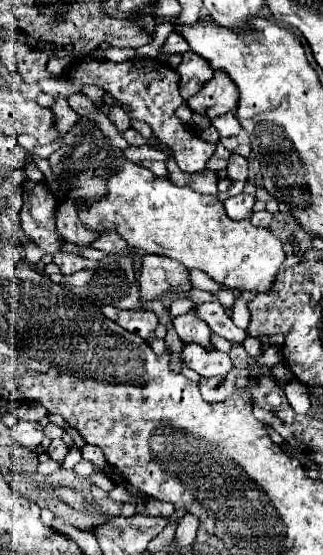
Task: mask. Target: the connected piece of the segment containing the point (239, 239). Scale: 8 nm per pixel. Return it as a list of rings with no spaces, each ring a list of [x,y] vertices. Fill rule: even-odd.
[[[124,162],[114,168],[106,178],[106,194],[86,206],[84,200],[76,200],[76,210],[88,230],[106,232],[102,222],[114,224],[118,236],[134,250],[178,260],[188,270],[202,270],[214,282],[240,292],[256,294],[270,290],[286,258],[278,238],[266,228],[252,226],[250,220],[230,220],[216,196],[174,186],[168,178],[158,178],[134,162]]]

